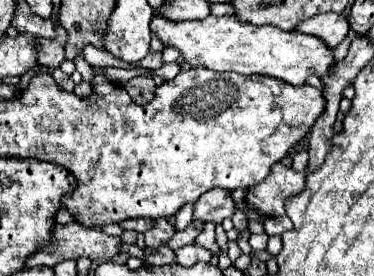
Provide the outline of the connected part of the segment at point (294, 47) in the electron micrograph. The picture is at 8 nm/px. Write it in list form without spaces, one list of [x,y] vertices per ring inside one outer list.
[[[153,16],[151,30],[161,38],[163,44],[175,46],[181,50],[181,56],[191,66],[205,66],[217,72],[239,72],[239,74],[265,74],[285,80],[289,84],[301,86],[309,76],[329,76],[335,68],[333,48],[323,44],[319,36],[303,34],[299,30],[285,32],[275,26],[253,26],[235,20],[235,16],[215,18],[209,16],[205,20],[185,20],[171,22],[161,16]]]

